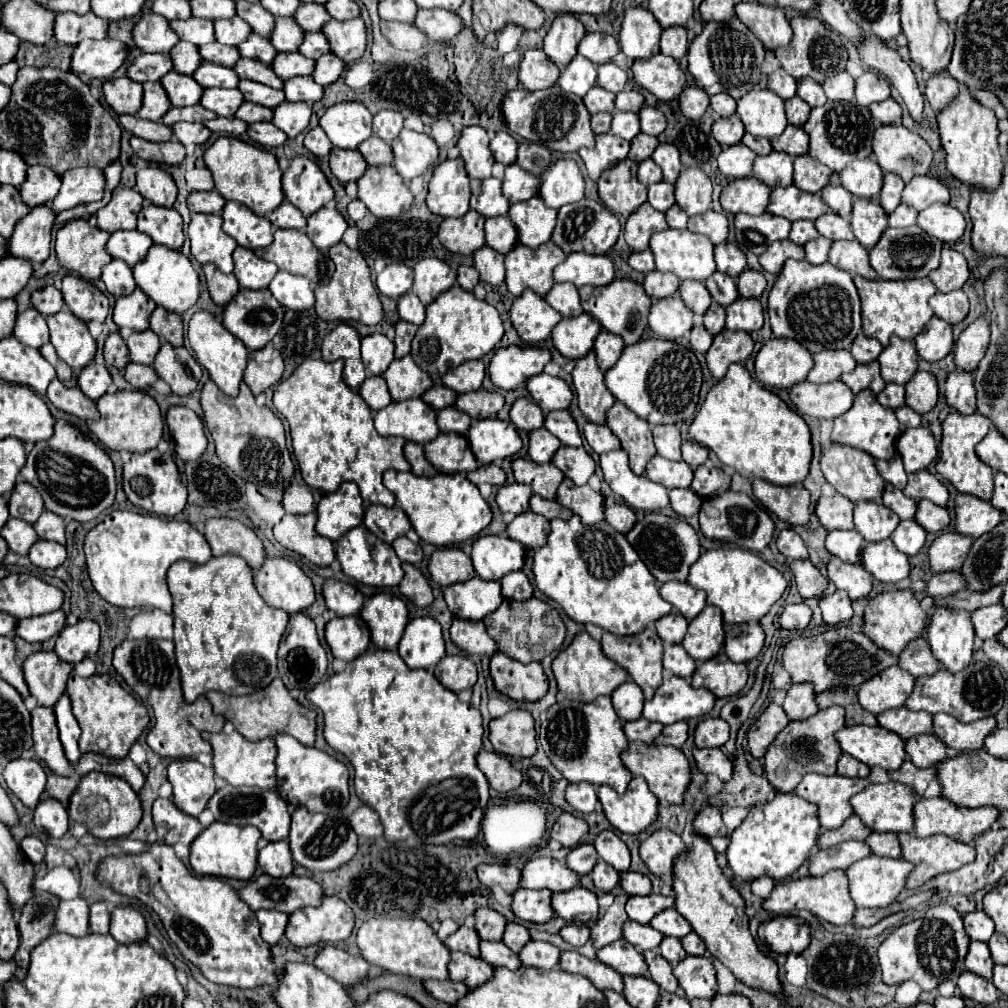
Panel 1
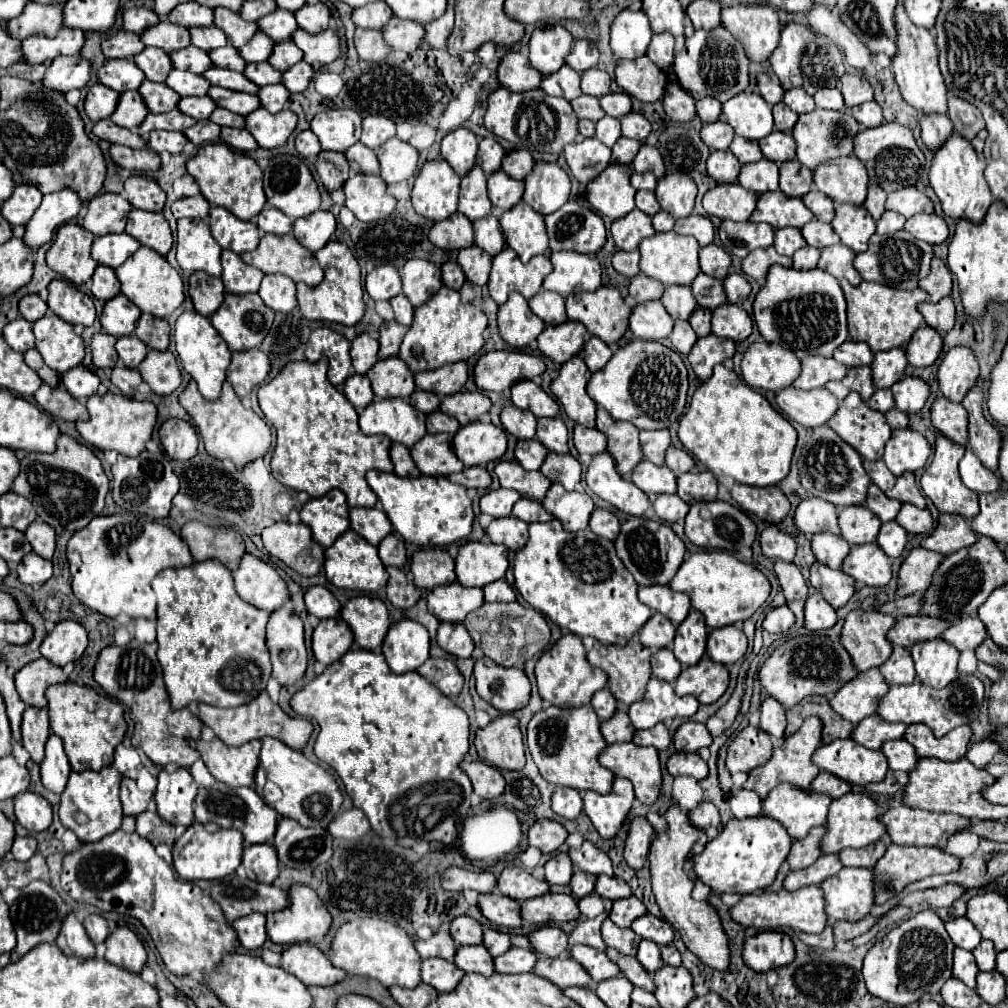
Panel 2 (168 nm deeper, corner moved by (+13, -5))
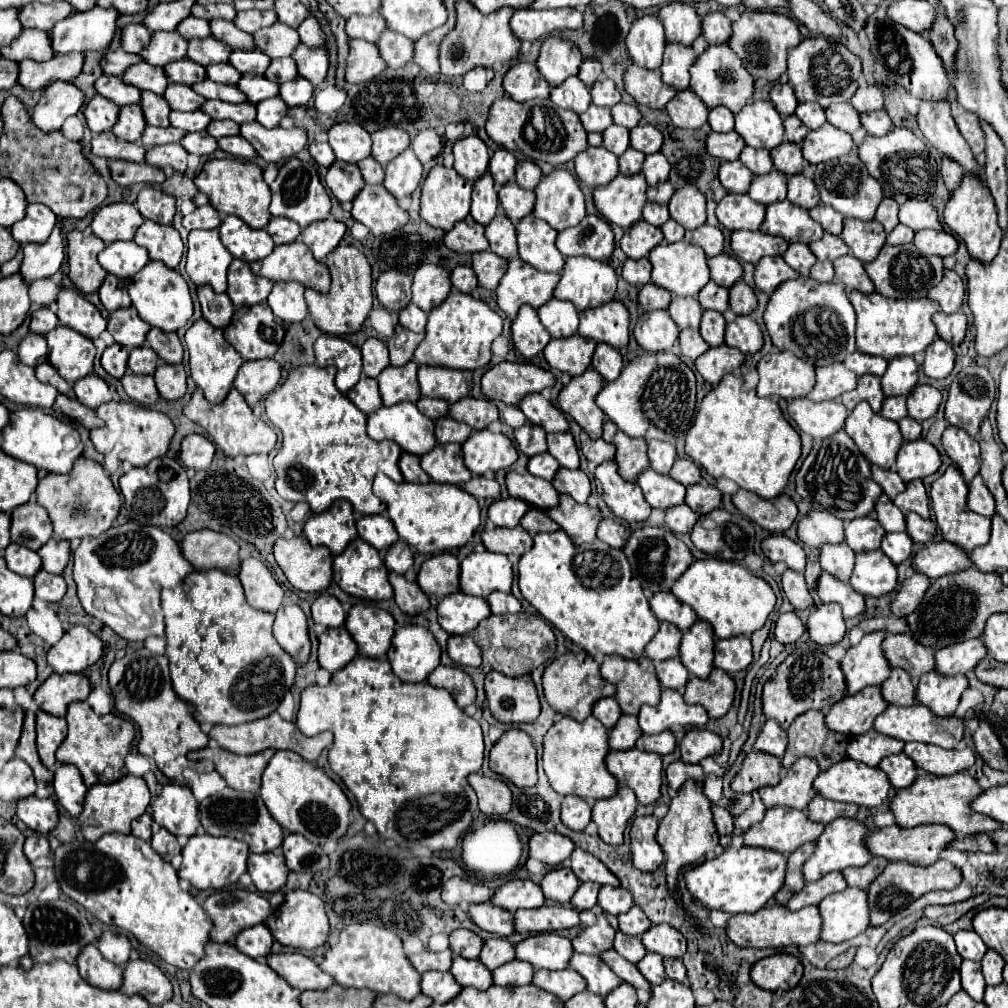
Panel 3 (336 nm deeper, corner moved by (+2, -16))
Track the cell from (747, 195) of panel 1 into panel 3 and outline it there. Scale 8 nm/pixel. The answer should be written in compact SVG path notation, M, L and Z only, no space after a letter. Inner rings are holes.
M726 194L716 208L720 224L728 230L758 230L764 222L766 206L750 200L748 194Z

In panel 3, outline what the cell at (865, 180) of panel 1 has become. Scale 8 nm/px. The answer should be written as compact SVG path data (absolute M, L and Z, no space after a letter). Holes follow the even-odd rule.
M856 154L818 164L816 174L814 174L814 182L816 182L816 188L820 192L822 202L832 206L834 210L838 210L846 218L872 220L874 214L876 214L878 204L882 202L882 186L878 184L878 180L874 180L868 174L866 166L862 164L862 160Z

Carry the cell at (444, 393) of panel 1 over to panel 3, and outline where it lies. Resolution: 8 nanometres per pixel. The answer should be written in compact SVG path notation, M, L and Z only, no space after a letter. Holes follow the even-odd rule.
M420 398L416 402L416 406L422 414L426 414L432 420L448 416L448 408L450 408L450 404L446 400L438 400L438 398Z

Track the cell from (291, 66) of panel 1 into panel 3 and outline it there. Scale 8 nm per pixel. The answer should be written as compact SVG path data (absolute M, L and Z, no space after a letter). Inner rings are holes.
M242 76L238 82L238 88L242 88L242 92L246 92L248 100L252 100L252 104L258 104L266 98L278 96L278 84L266 80L266 76Z

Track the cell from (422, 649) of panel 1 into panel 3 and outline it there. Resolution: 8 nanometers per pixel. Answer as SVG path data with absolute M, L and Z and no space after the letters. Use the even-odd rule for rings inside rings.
M402 626L396 630L394 638L392 638L392 646L388 650L388 660L394 668L394 674L402 680L402 682L426 682L430 672L440 664L440 646L434 640L434 636L430 634L430 630L426 630L424 626Z

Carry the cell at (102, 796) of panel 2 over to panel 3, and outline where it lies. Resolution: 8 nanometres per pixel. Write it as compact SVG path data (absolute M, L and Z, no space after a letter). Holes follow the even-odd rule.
M126 774L124 778L112 782L112 784L94 784L90 786L90 790L86 792L86 800L84 800L84 808L78 816L80 822L80 832L86 840L94 842L104 834L130 834L130 822L134 818L140 818L146 808L150 804L150 792L146 788L146 782L138 776Z

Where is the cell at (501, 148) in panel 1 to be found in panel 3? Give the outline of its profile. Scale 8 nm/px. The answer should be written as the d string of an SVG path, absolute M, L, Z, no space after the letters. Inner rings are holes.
M496 150L490 158L490 174L496 182L496 186L504 186L506 182L510 182L514 178L514 170L516 170L516 156L510 150Z

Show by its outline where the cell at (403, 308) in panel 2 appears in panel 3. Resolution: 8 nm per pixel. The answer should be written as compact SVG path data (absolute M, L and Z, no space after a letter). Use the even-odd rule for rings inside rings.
M408 304L402 312L400 312L400 324L412 332L424 332L426 328L426 312L422 312L416 304Z

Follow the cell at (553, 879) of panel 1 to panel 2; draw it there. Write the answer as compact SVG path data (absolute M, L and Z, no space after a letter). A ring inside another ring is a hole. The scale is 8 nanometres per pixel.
M505 867L505 869L501 871L501 875L497 877L497 889L499 889L501 893L517 893L517 895L511 897L511 899L523 901L523 899L529 899L529 897L545 895L545 893L549 891L549 885L547 885L547 881L543 881L543 879L535 879L535 877L529 875L525 869L519 869L519 867Z

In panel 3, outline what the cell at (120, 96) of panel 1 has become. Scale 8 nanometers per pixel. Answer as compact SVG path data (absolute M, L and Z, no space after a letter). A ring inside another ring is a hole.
M94 96L90 104L84 110L88 128L94 134L100 134L104 130L110 130L114 126L114 120L118 118L118 106L112 100L106 100L104 96Z

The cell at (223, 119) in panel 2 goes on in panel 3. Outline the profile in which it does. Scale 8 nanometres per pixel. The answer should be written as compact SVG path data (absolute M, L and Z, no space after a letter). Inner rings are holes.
M212 120L206 130L214 138L222 138L222 136L238 136L238 128L240 126L234 124L232 120Z

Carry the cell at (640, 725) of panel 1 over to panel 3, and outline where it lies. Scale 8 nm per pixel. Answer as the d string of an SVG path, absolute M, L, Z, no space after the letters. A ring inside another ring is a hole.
M622 714L622 718L618 720L618 724L610 730L610 748L612 750L630 750L634 748L636 740L642 736L642 730L638 728L638 720L636 716L628 716Z

